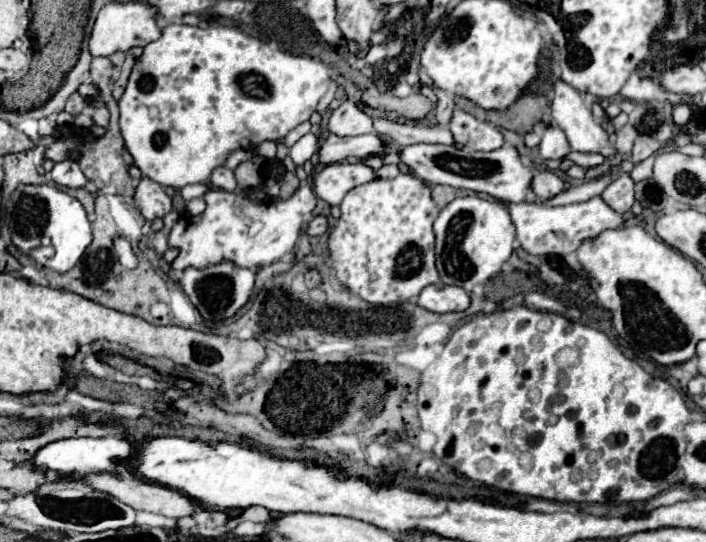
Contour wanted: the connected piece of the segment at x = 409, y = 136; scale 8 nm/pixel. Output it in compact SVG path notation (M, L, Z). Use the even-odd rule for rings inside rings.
M375 119L375 131L387 139L391 139L395 145L405 147L405 145L417 145L417 143L441 143L441 145L453 145L453 135L447 127L435 125L405 125L397 123L391 119Z

